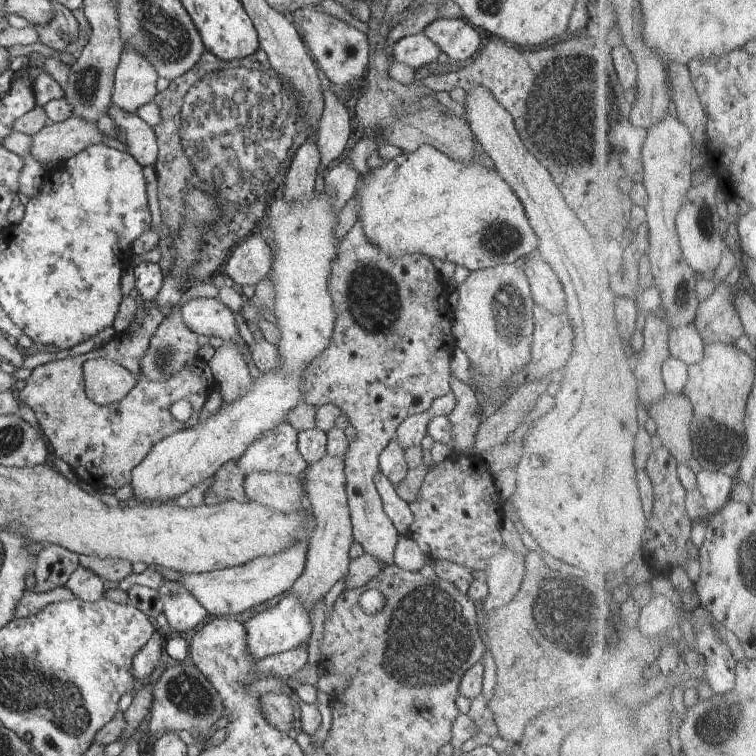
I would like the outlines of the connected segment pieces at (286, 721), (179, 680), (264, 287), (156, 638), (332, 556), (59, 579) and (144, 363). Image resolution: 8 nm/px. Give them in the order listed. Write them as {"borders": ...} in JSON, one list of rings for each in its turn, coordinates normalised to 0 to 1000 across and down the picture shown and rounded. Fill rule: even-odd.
{"borders":[[[[373,915],[341,918],[341,923],[357,960],[378,971],[389,971],[386,960],[389,952],[388,926]]],[[[249,872],[243,877],[220,884],[206,905],[202,905],[202,933],[198,938],[196,972],[206,971],[214,963],[222,966],[247,966],[250,970],[263,967],[266,978],[283,974],[280,963],[298,947],[298,934],[291,917],[267,892],[263,884]]],[[[354,362],[337,378],[337,390],[323,399],[319,415],[328,430],[341,430],[341,425],[347,421],[358,421],[362,406],[364,381]]],[[[208,835],[196,845],[196,849],[180,864],[175,874],[176,896],[181,906],[187,906],[206,886],[214,870],[216,837]]],[[[431,601],[405,622],[403,659],[417,684],[417,700],[410,709],[402,757],[386,774],[382,786],[398,795],[407,812],[430,791],[434,782],[462,755],[460,730],[470,717],[464,677],[458,653],[459,632],[455,608]]],[[[61,720],[48,737],[45,783],[60,784],[85,776],[93,761],[104,750],[104,733],[79,721]]],[[[237,409],[218,417],[212,431],[197,446],[197,456],[187,474],[184,485],[190,500],[198,504],[220,504],[234,496],[253,476],[262,474],[262,443],[242,427]]]]}

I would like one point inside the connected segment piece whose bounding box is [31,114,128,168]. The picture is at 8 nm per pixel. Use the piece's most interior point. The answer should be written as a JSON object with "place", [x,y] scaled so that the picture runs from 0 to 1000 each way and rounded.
{"place":[74,188]}

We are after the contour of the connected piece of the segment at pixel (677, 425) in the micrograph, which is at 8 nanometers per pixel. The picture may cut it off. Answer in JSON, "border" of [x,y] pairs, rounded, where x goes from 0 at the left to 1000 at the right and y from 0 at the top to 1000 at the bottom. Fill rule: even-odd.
{"border":[[[886,519],[876,533],[861,537],[860,550],[870,560],[870,574],[878,590],[897,604],[899,614],[909,615],[919,606],[919,534],[910,522]]]}

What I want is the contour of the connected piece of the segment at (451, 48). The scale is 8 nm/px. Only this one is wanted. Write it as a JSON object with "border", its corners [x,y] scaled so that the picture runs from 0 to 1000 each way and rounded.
{"border":[[[578,22],[563,34],[560,44],[585,69],[590,69],[604,87],[630,71],[638,58],[635,45],[611,24]]]}

